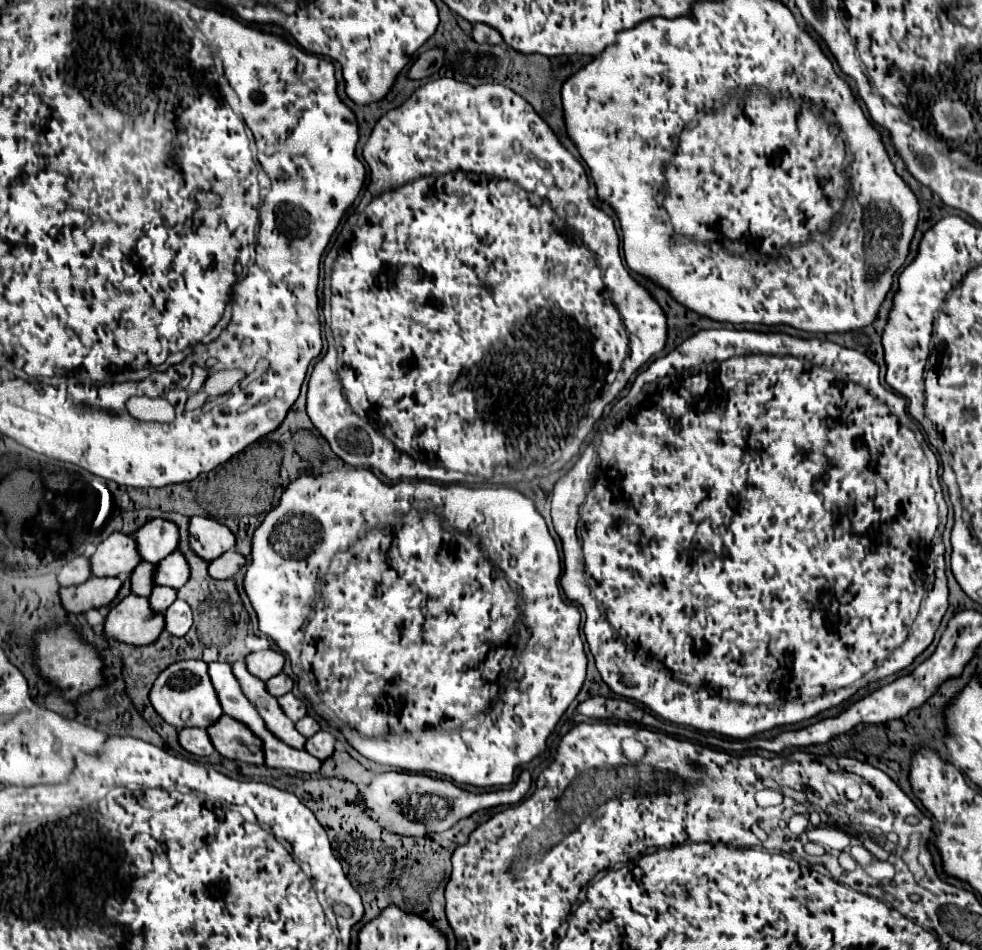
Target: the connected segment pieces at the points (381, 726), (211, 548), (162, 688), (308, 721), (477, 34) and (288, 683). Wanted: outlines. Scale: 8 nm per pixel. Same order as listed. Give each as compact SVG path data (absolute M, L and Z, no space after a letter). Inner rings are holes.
M343 466L338 469L325 471L320 473L320 475L308 475L308 473L304 473L304 475L296 477L294 481L290 481L290 483L286 485L286 489L284 489L284 493L282 493L278 505L276 505L272 511L266 513L266 517L262 519L262 523L260 523L260 525L256 527L256 531L252 533L252 539L250 539L252 561L250 561L250 565L248 565L246 573L244 573L244 591L246 591L248 599L250 599L252 609L256 611L258 629L260 629L264 635L268 635L268 637L280 647L280 651L290 659L292 669L294 669L294 665L300 663L300 651L296 651L296 649L300 649L300 641L314 647L314 655L312 655L310 667L308 667L306 671L310 671L310 673L316 677L320 704L319 706L314 706L313 704L312 708L317 716L324 718L329 725L336 727L340 731L342 731L342 724L348 723L348 725L354 729L354 733L356 733L352 745L354 745L354 749L356 749L360 755L364 755L366 759L376 761L376 763L382 763L382 765L398 767L398 769L408 771L408 773L434 773L434 775L440 775L440 777L450 779L450 781L456 783L456 785L472 785L472 787L484 789L484 787L506 787L506 785L510 785L510 783L514 781L514 773L516 773L516 769L518 769L520 765L526 765L526 763L530 763L534 757L538 757L538 755L544 753L548 735L554 731L556 723L560 721L560 717L564 715L564 711L568 709L568 705L576 699L578 691L582 689L582 683L584 683L584 679L586 679L586 665L588 665L588 659L586 659L584 645L582 645L580 633L578 633L578 629L580 629L580 611L574 603L566 601L566 599L562 597L562 593L560 593L562 565L560 565L560 554L555 540L552 539L542 511L534 507L534 503L530 501L530 497L528 497L526 493L522 493L520 487L518 487L518 485L522 485L522 483L526 485L526 483L532 483L532 481L534 481L534 479L530 479L530 481L518 481L518 483L507 483L507 485L490 485L490 483L474 483L474 485L472 485L472 483L466 483L463 479L462 484L450 483L448 485L440 485L435 482L426 483L426 481L414 481L414 483L402 483L402 481L398 481L398 483L388 485L388 483L382 483L382 481L380 481L372 471L368 471L368 469ZM520 627L526 627L526 631L528 631L528 635L530 635L526 643L524 643L526 637L520 637L520 635L518 635L518 629L520 629ZM478 715L484 715L484 717L480 717L480 723L470 725L470 721L476 719Z
M190 517L188 531L188 545L200 559L212 561L234 547L232 531L208 517Z
M178 661L164 669L150 689L150 703L156 713L176 729L184 727L208 727L216 717L222 715L220 701L216 701L216 691L212 689L212 681L206 671L204 661Z
M302 717L300 721L296 721L294 727L296 727L298 733L304 735L304 737L312 737L316 731L320 731L320 725L318 725L316 719L312 719L312 717Z
M476 23L476 25L472 27L472 37L474 37L474 41L478 41L478 43L494 43L494 45L502 43L502 37L498 35L496 29L492 29L492 27L488 27L488 25L480 25L480 23Z
M278 673L276 677L272 677L272 679L266 681L266 689L268 689L268 693L274 695L274 697L280 697L280 695L288 693L288 691L292 689L292 685L294 685L292 677L288 677L288 675L284 675L284 673Z

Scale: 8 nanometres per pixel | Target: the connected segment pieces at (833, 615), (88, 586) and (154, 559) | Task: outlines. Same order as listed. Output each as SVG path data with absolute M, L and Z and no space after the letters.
M714 329L699 331L666 357L652 361L646 371L636 375L630 391L616 401L602 419L600 443L591 442L574 467L556 481L551 499L552 523L562 539L566 567L562 587L566 597L586 611L584 633L602 681L616 695L642 703L672 723L734 739L748 739L774 727L810 719L820 711L840 705L868 681L878 681L910 667L934 641L934 633L948 609L942 539L948 506L936 454L927 443L922 451L912 425L916 423L906 413L906 399L882 387L878 365L868 355L840 347L828 339L798 339L780 332Z
M90 577L82 585L60 589L60 601L68 613L86 613L88 609L106 607L118 595L120 585L118 577Z
M152 519L134 533L134 539L136 539L136 549L140 553L140 559L158 565L164 557L176 551L178 529L170 521Z

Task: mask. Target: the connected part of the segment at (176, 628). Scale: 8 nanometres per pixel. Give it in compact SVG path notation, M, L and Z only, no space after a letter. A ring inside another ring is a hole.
M176 599L168 611L164 611L164 629L170 635L182 637L188 633L188 629L192 627L192 609L188 603ZM168 615L168 617L166 617Z

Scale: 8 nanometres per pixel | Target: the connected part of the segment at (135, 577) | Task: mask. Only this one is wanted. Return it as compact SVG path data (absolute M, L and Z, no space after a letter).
M140 563L134 571L132 571L132 577L130 577L130 587L132 587L132 593L134 595L140 595L140 597L148 597L152 593L152 565L144 565Z

